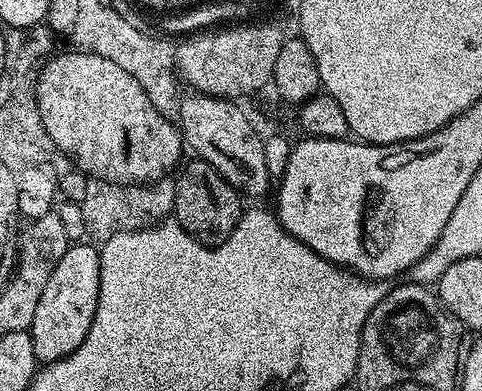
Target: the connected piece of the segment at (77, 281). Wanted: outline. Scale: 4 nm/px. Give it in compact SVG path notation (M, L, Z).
M71 243L64 258L56 262L52 278L36 305L36 318L28 329L32 338L32 350L43 365L51 364L72 354L88 334L92 318L96 314L96 302L100 294L100 258L93 243Z

